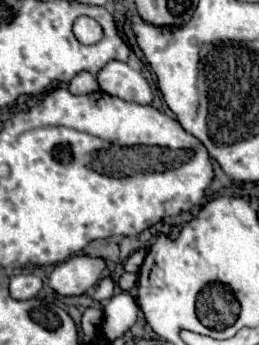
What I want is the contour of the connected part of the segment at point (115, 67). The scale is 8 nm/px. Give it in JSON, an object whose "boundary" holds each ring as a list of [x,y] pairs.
{"boundary":[[[110,61],[96,75],[98,85],[104,93],[120,97],[124,101],[134,101],[140,105],[152,103],[152,89],[140,71],[134,71],[128,63]]]}

